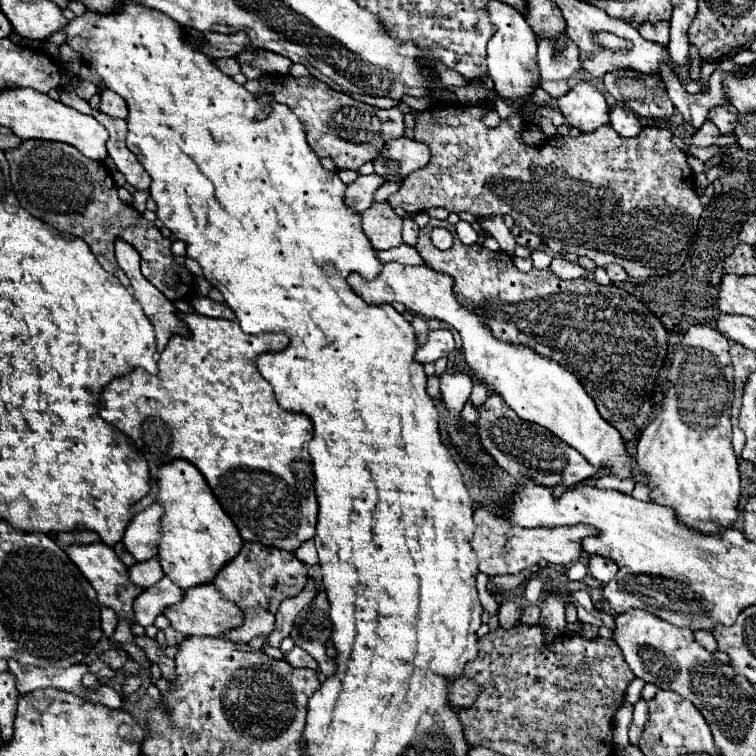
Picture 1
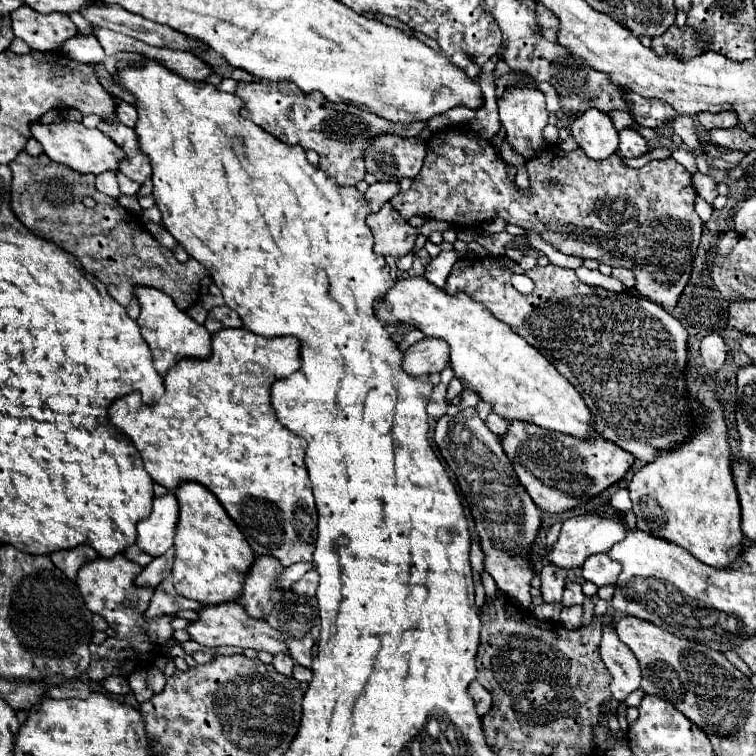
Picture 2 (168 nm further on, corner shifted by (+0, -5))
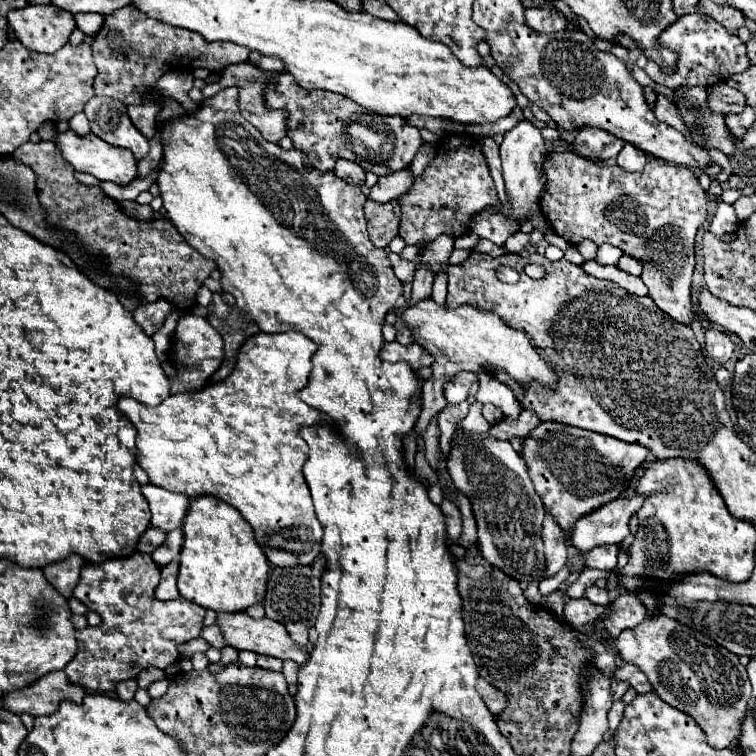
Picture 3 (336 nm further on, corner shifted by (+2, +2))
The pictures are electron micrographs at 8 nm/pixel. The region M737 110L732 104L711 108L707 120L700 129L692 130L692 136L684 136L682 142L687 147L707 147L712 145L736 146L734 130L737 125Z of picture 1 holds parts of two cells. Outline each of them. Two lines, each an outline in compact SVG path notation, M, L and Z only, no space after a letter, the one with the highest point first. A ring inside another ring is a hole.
M732 104L718 105L711 108L707 114L707 120L713 122L724 135L733 134L737 125L737 110Z
M706 120L700 129L692 130L692 136L684 136L682 142L687 147L707 147L712 145L736 146L736 135L724 135L710 120Z

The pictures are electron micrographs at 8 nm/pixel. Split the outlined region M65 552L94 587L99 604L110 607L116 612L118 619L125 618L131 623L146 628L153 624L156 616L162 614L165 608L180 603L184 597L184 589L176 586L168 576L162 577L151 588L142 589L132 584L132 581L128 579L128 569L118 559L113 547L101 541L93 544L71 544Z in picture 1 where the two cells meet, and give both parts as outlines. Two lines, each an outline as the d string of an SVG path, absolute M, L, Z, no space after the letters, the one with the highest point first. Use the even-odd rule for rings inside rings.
M98 541L93 544L71 544L65 552L94 587L99 604L110 607L116 612L118 619L125 618L135 623L133 600L143 592L143 589L132 584L132 581L128 579L128 569L118 559L113 547Z
M168 576L162 577L151 588L143 589L143 592L133 600L135 624L144 628L150 626L165 608L180 603L183 597L184 589L176 586Z

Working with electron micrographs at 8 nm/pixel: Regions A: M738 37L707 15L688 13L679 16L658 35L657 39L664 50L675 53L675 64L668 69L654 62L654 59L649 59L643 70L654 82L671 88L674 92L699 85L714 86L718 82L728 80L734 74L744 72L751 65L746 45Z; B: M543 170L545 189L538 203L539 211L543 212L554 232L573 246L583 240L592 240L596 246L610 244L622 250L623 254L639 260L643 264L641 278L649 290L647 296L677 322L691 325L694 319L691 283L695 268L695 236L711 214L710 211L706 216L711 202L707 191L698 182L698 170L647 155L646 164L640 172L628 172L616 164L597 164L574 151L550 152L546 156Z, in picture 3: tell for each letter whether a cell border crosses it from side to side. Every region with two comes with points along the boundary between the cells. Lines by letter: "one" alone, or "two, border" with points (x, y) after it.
A: one
B: one

